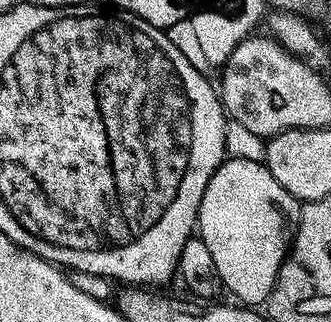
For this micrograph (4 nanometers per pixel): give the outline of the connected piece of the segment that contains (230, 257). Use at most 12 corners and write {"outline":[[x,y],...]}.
{"outline":[[228,158],[198,236],[221,285],[263,305],[301,205],[261,161]]}

